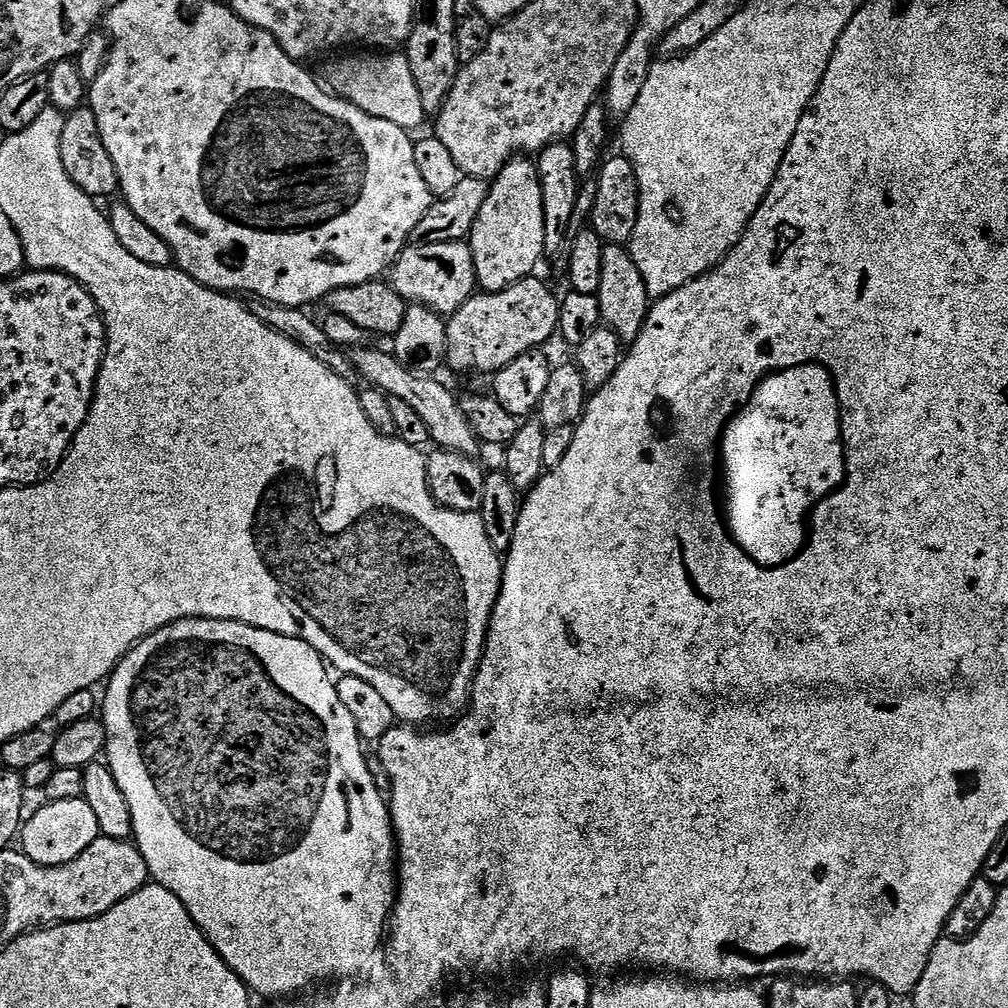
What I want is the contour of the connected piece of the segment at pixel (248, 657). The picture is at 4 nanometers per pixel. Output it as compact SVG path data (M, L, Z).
M190 618L189 620L176 620L173 624L167 624L162 630L150 634L145 640L139 640L122 658L122 662L112 672L106 681L106 687L102 692L102 719L104 728L108 732L108 747L106 749L106 763L111 768L122 794L126 794L126 802L130 806L132 815L132 834L134 843L139 848L142 858L146 858L148 863L148 875L153 881L157 880L159 887L165 892L174 894L186 906L190 918L201 930L204 931L204 937L212 943L216 956L224 959L222 962L224 968L234 970L238 978L247 984L253 993L260 996L292 996L299 997L307 993L312 983L324 986L327 980L336 980L335 982L348 982L359 972L364 972L368 968L368 963L376 956L376 951L381 951L382 945L386 940L386 933L390 928L390 917L396 906L396 893L398 891L398 845L396 842L396 833L392 827L392 818L389 805L386 803L386 796L380 790L371 776L368 768L369 757L364 757L365 745L360 739L360 731L350 718L350 710L342 704L336 689L336 680L330 671L329 665L324 657L317 654L306 642L298 638L286 638L282 634L274 634L270 630L255 628L242 622L233 620L207 620L206 618Z

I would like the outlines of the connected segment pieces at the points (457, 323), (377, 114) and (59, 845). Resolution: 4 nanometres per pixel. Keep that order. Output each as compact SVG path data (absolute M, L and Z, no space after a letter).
M536 274L527 276L501 292L477 291L453 316L447 317L447 367L452 367L456 372L495 374L498 370L510 366L514 358L539 349L551 336L555 337L560 326L560 300L538 277Z
M360 54L353 60L344 60L336 68L332 80L336 83L335 91L349 100L354 106L366 110L374 118L382 118L386 122L394 122L405 130L420 128L426 119L426 113L422 106L422 98L418 98L418 86L414 82L414 74L410 70L410 62L404 54Z
M83 798L79 800L53 800L45 805L45 808L38 809L33 816L31 813L22 825L22 841L24 840L22 851L34 862L38 862L46 868L57 868L60 864L78 858L78 854L86 851L102 835L98 814L94 814L94 810L90 810L90 806Z

